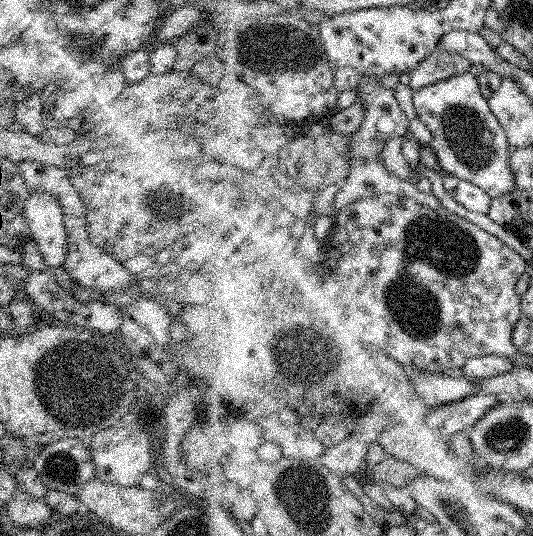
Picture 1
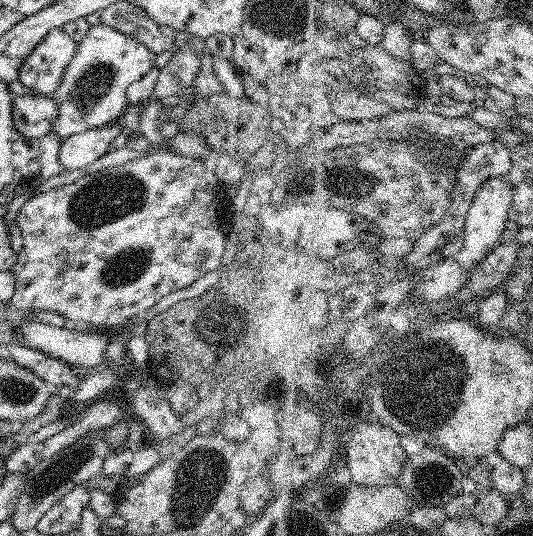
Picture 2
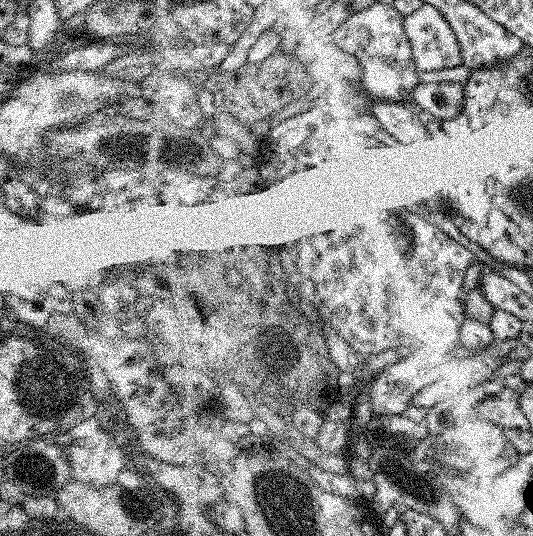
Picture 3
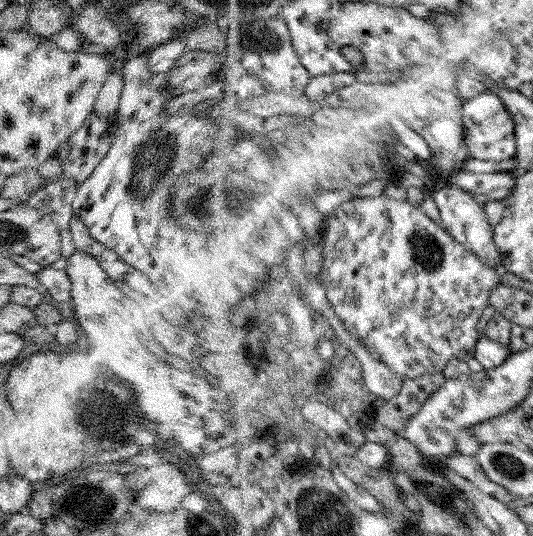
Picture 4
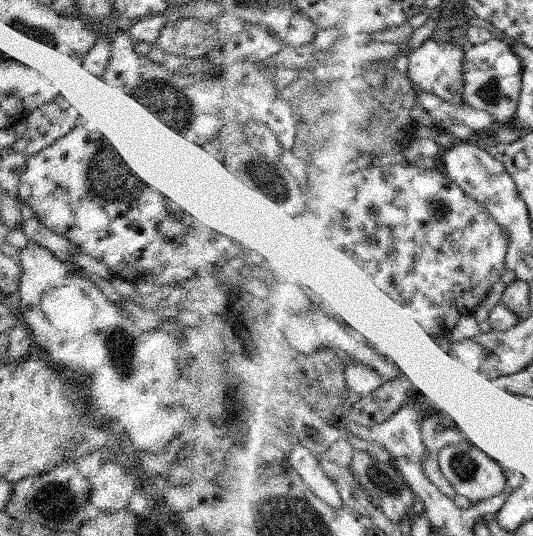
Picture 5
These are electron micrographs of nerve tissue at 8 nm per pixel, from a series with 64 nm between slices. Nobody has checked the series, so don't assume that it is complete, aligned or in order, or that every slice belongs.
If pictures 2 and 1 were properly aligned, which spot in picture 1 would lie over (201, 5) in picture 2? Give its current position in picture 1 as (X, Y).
(368, 44)

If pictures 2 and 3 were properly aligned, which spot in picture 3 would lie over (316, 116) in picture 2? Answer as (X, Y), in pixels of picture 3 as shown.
(158, 86)

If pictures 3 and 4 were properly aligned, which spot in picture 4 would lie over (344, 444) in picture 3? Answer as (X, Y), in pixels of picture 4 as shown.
(387, 467)

